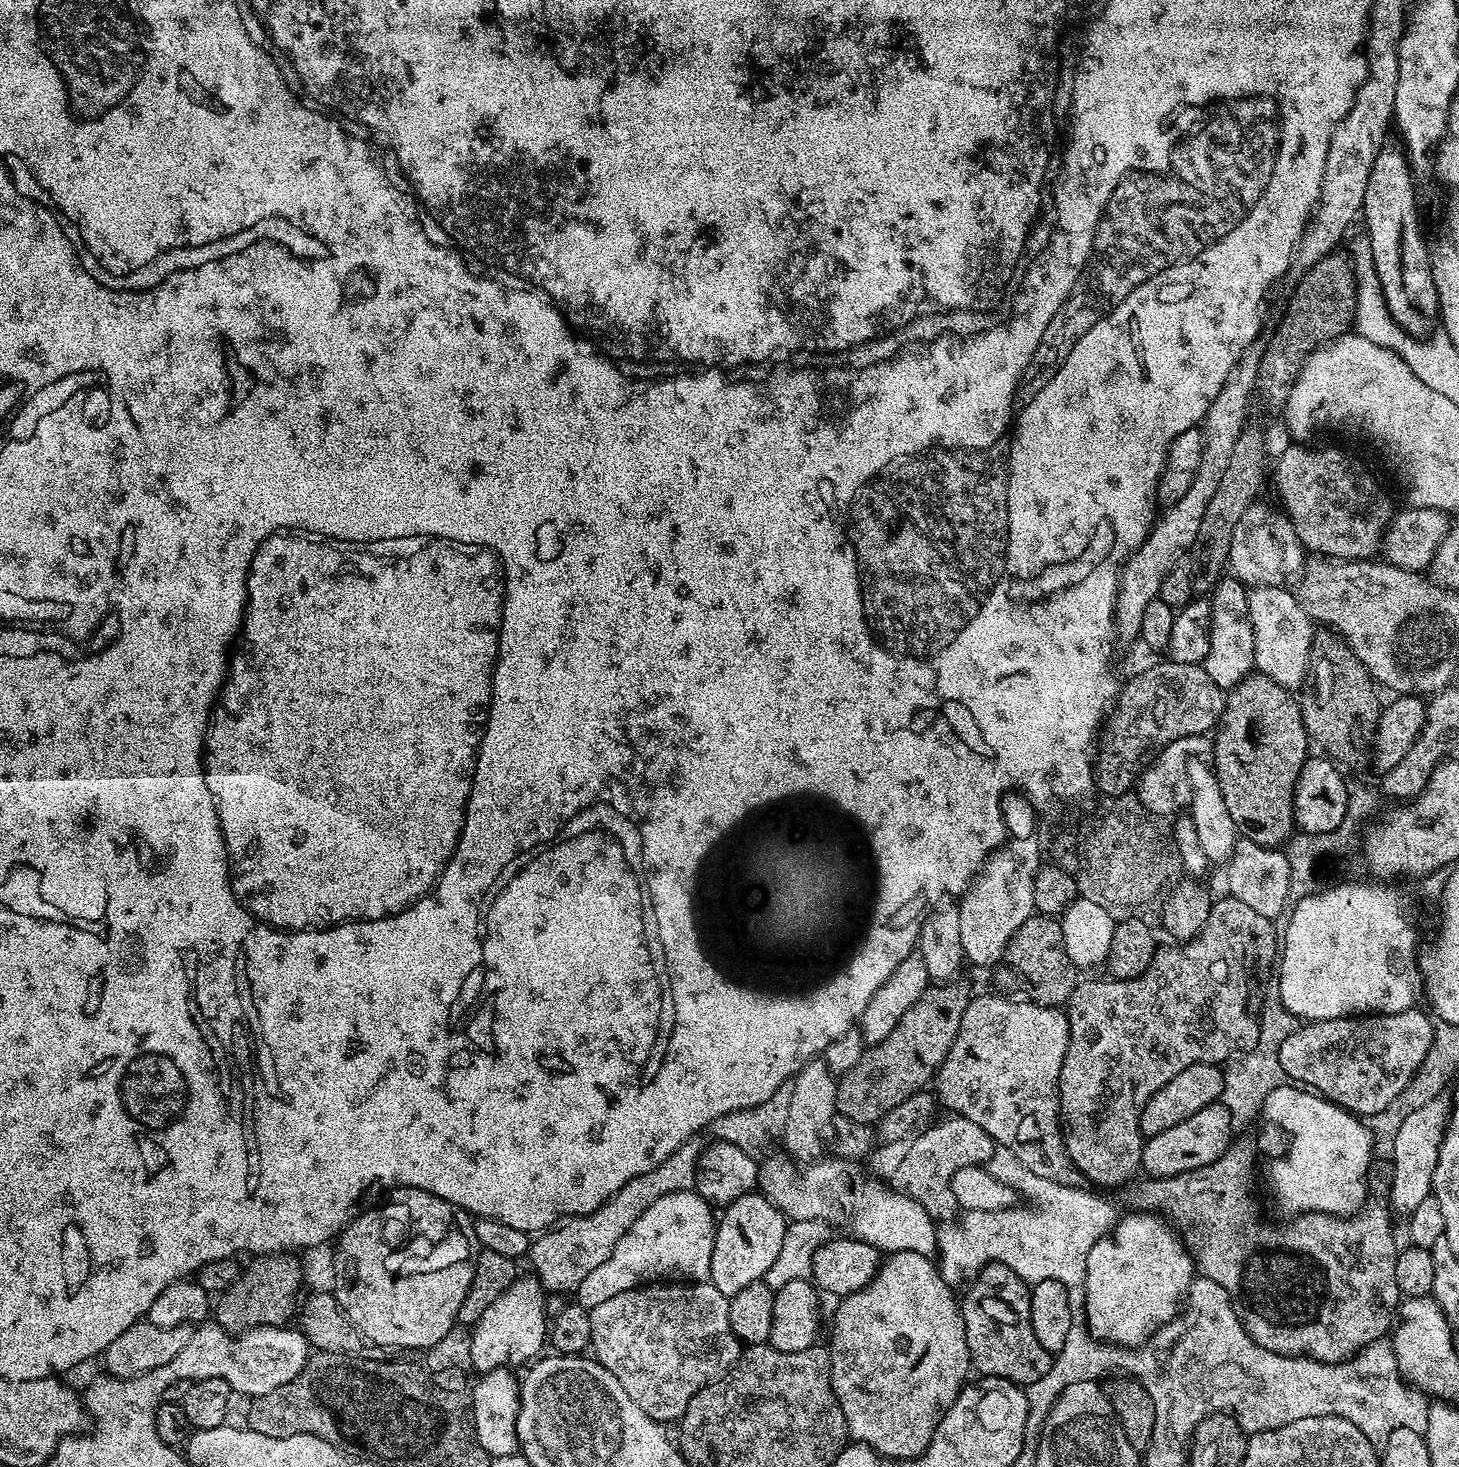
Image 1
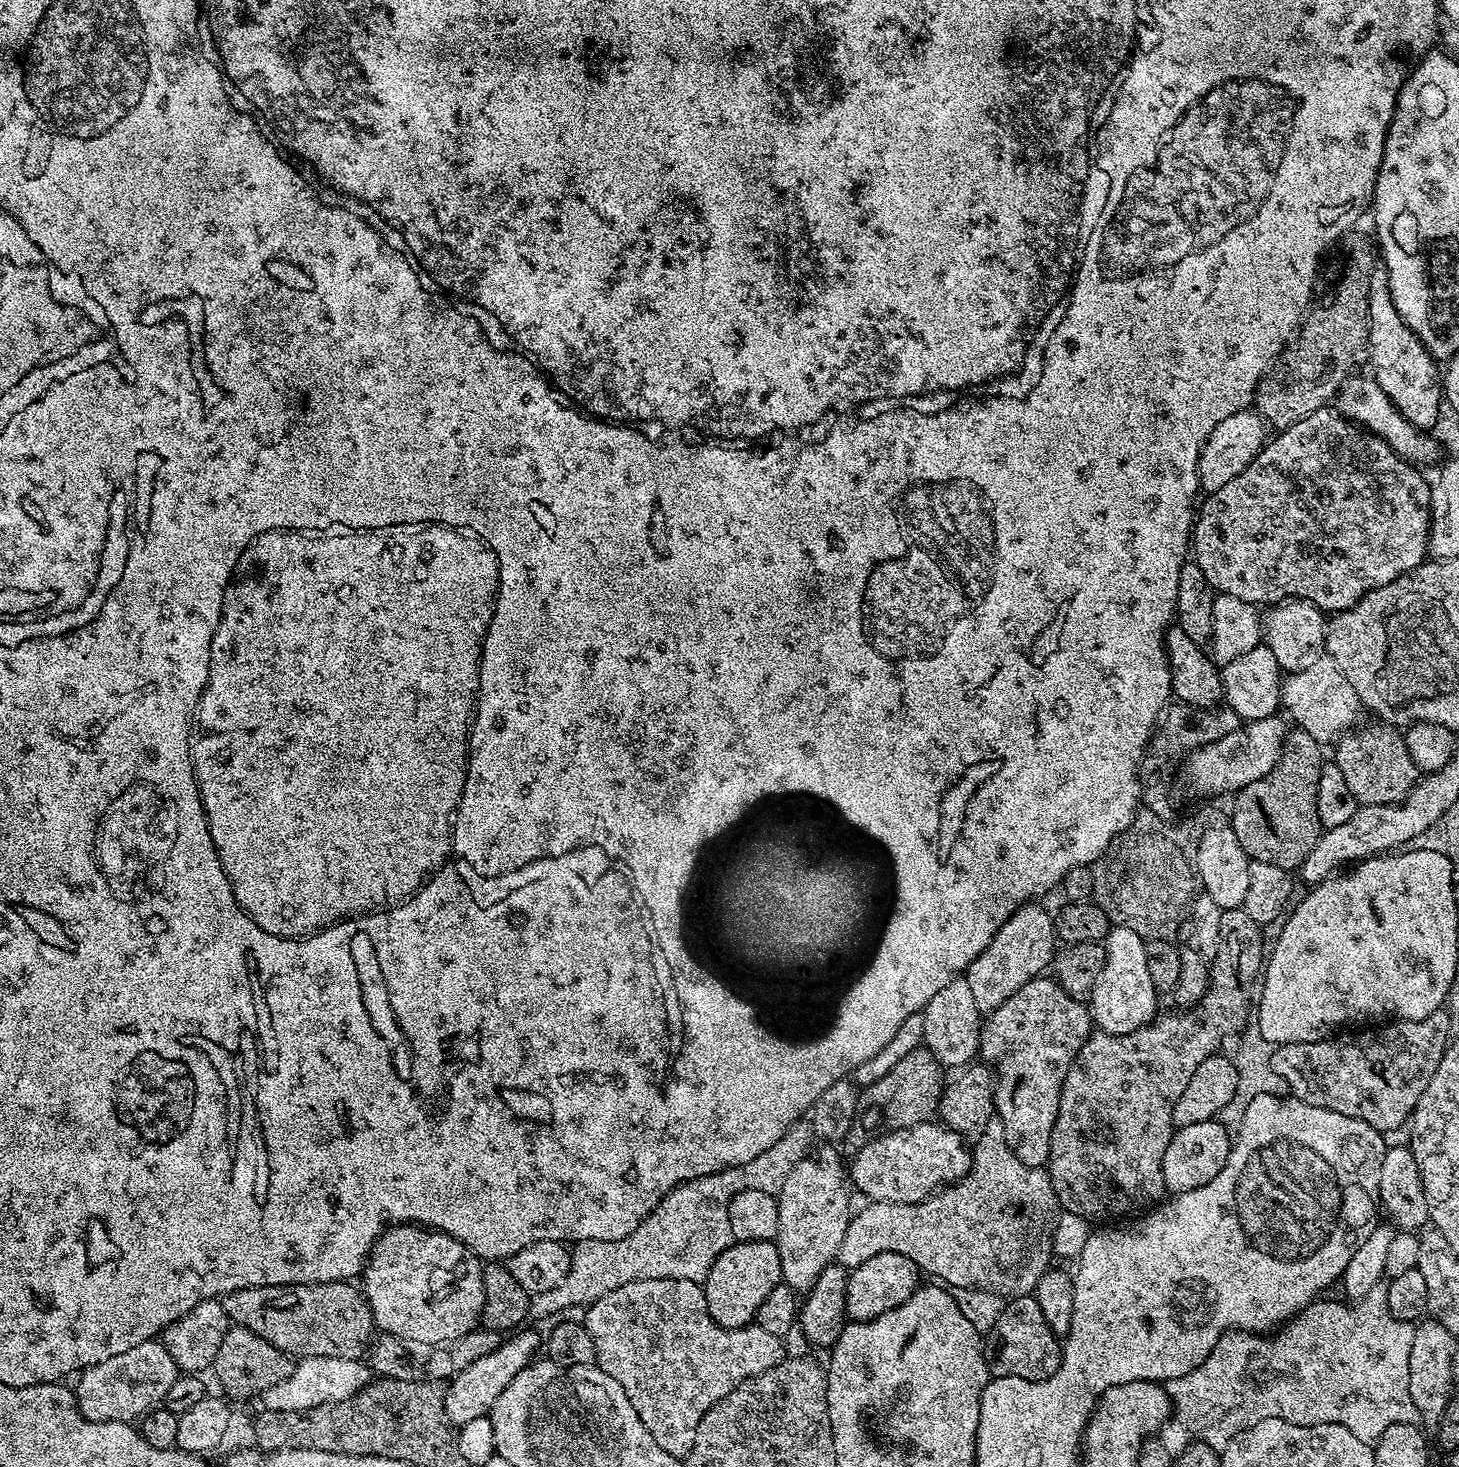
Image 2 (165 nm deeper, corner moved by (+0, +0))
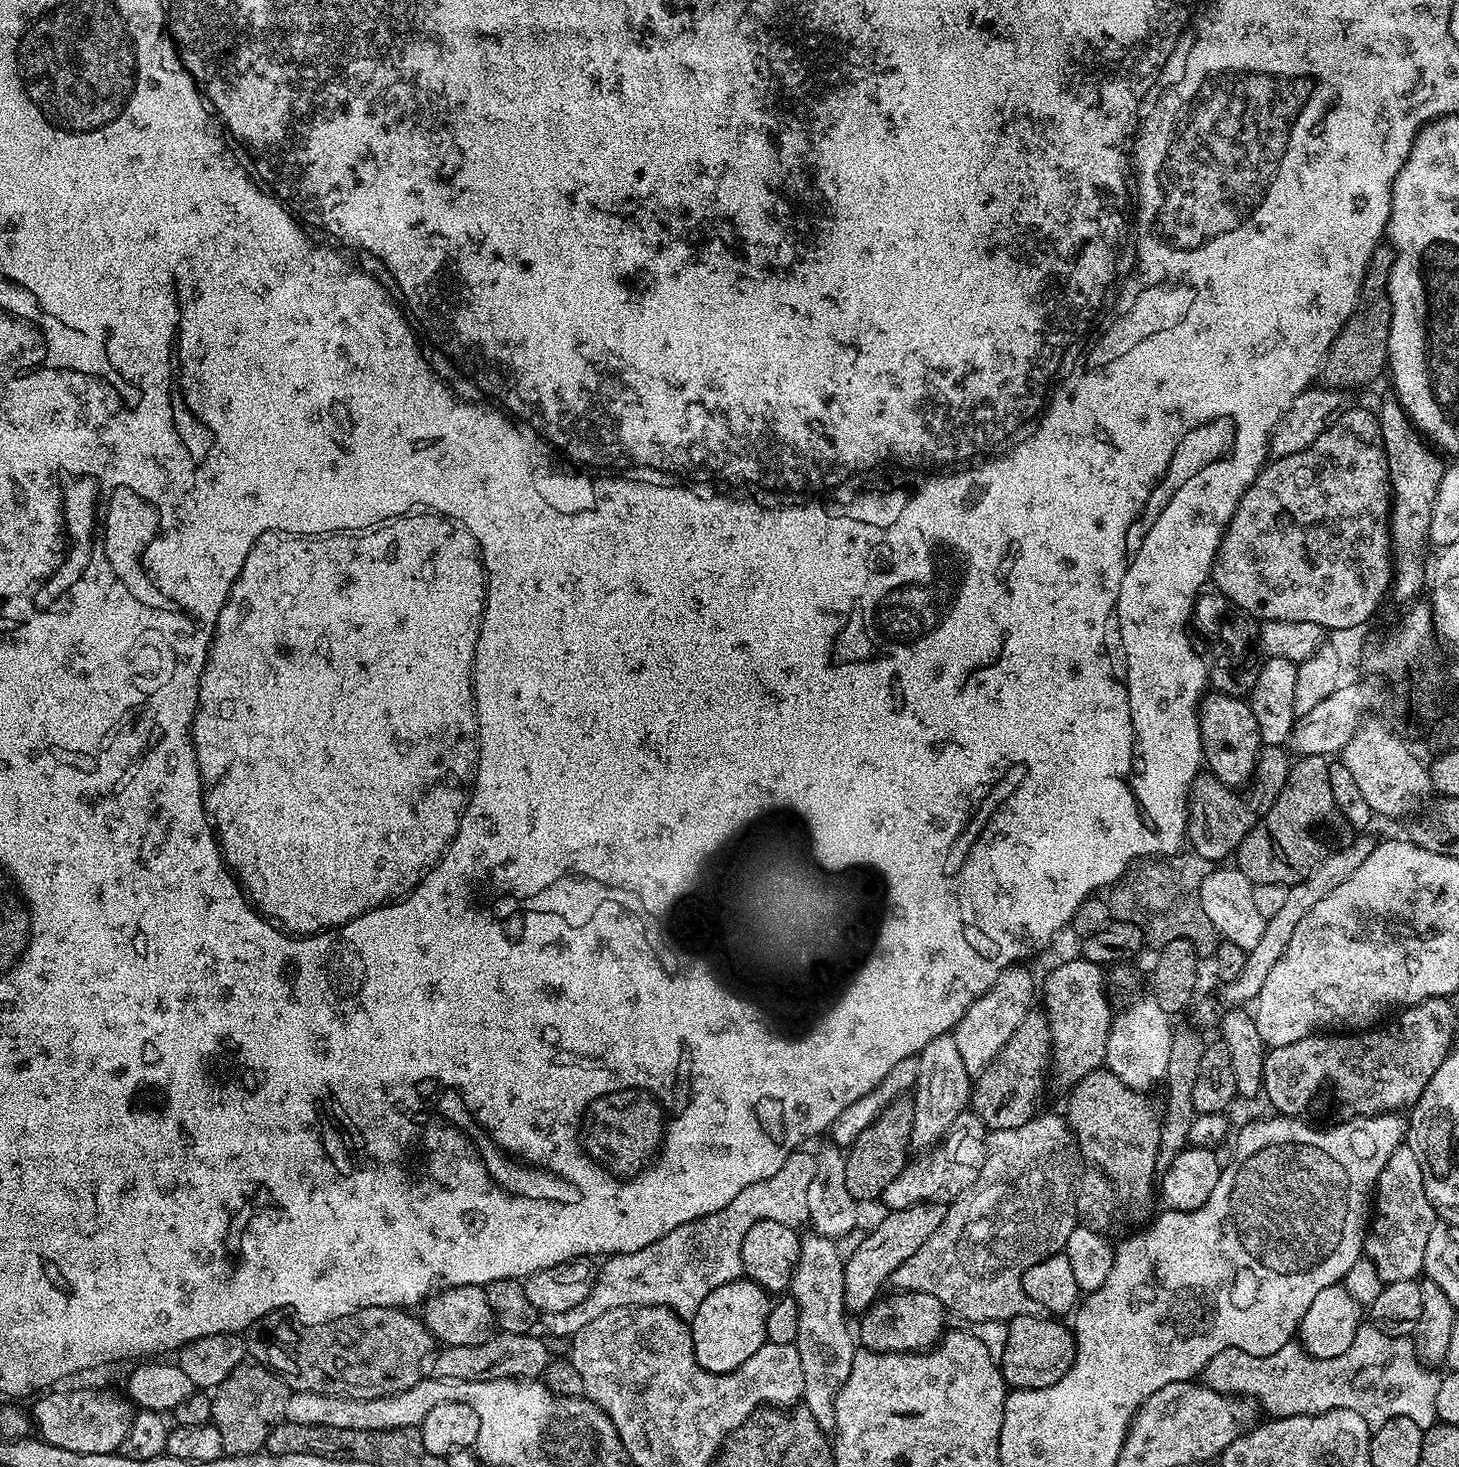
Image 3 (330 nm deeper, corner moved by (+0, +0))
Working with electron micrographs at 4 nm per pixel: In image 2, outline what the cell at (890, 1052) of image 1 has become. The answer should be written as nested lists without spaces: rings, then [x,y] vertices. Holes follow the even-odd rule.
[[[921,1046],[915,1048],[910,1054],[906,1054],[904,1058],[896,1066],[894,1070],[890,1070],[890,1074],[883,1075],[870,1087],[863,1089],[858,1096],[858,1120],[862,1125],[869,1124],[870,1127],[876,1128],[872,1130],[891,1130],[893,1128],[913,1128],[916,1124],[923,1124],[929,1119],[928,1116],[937,1111],[940,1105],[940,1093],[944,1090],[946,1076],[942,1071],[942,1065],[934,1058],[934,1054],[929,1052],[927,1048]]]

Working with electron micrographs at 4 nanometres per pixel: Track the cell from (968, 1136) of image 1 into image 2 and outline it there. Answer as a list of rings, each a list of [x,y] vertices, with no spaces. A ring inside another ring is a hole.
[[[998,1118],[986,1122],[974,1143],[976,1148],[974,1144],[971,1149],[972,1168],[955,1184],[933,1192],[916,1204],[895,1204],[889,1200],[865,1203],[865,1208],[849,1219],[842,1242],[836,1250],[835,1263],[851,1270],[874,1258],[874,1254],[893,1252],[906,1254],[906,1258],[910,1258],[921,1273],[928,1275],[929,1272],[932,1275],[929,1277],[953,1289],[992,1289],[993,1292],[1016,1296],[1035,1293],[1038,1278],[1042,1278],[1054,1260],[1053,1241],[1049,1233],[1047,1236],[1040,1229],[1039,1220],[1039,1216],[1052,1211],[1055,1213],[1058,1208],[1050,1178],[1044,1168],[1028,1168],[1013,1154]]]

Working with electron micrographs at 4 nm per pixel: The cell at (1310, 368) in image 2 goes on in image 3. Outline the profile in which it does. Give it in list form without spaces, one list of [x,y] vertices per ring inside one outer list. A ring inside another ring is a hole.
[[[1382,242],[1370,258],[1364,271],[1360,287],[1360,301],[1352,311],[1352,317],[1334,338],[1332,349],[1324,361],[1322,380],[1329,388],[1360,388],[1363,384],[1372,384],[1380,375],[1385,375],[1388,366],[1388,343],[1390,342],[1390,322],[1392,321],[1392,303],[1388,293],[1390,270],[1394,270],[1396,252],[1391,244]]]

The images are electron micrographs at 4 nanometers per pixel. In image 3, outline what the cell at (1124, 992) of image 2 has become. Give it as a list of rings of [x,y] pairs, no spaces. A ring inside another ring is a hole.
[[[1155,998],[1144,999],[1133,999],[1125,1012],[1115,1013],[1106,1046],[1106,1067],[1135,1092],[1147,1093],[1148,1088],[1154,1087],[1156,1083],[1159,1085],[1166,1074],[1174,1027],[1168,1021],[1171,1020],[1169,1013],[1158,1006]]]

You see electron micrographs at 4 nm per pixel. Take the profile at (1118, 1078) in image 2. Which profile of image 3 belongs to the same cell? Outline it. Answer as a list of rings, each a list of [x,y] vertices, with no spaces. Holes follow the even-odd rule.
[[[1101,1066],[1092,1072],[1087,1072],[1085,1076],[1079,1080],[1077,1084],[1073,1084],[1068,1096],[1068,1112],[1066,1111],[1066,1119],[1072,1127],[1072,1133],[1076,1136],[1076,1141],[1080,1147],[1080,1155],[1083,1160],[1082,1175],[1080,1183],[1076,1189],[1076,1218],[1083,1227],[1094,1230],[1098,1234],[1109,1238],[1120,1238],[1125,1234],[1131,1233],[1133,1230],[1139,1229],[1141,1226],[1149,1223],[1152,1212],[1152,1200],[1154,1204],[1154,1185],[1158,1180],[1156,1170],[1156,1159],[1158,1158],[1158,1150],[1160,1149],[1160,1121],[1161,1117],[1152,1109],[1149,1098],[1143,1092],[1135,1092],[1130,1086],[1126,1086],[1126,1082],[1122,1082],[1113,1072],[1109,1072],[1107,1067]]]

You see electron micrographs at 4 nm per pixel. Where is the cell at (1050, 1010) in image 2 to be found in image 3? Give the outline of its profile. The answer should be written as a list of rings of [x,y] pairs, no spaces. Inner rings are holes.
[[[1075,959],[1064,960],[1057,968],[1050,969],[1044,980],[1048,987],[1046,1015],[1052,1035],[1050,1068],[1055,1083],[1057,1080],[1064,1090],[1071,1089],[1087,1072],[1105,1063],[1108,1035],[1114,1019],[1114,1008],[1108,1005],[1110,992],[1106,987],[1105,969],[1086,959]]]

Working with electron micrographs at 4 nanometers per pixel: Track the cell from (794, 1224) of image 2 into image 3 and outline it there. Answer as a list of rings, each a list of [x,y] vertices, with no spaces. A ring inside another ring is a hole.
[[[808,1234],[801,1239],[800,1257],[796,1268],[792,1272],[792,1283],[790,1295],[796,1299],[798,1306],[798,1330],[794,1341],[798,1350],[798,1358],[802,1358],[802,1382],[804,1383],[804,1395],[802,1397],[803,1407],[814,1414],[814,1422],[825,1434],[831,1433],[836,1426],[834,1418],[834,1402],[838,1390],[850,1378],[850,1366],[854,1362],[858,1351],[857,1341],[854,1339],[854,1332],[848,1329],[844,1321],[846,1309],[844,1307],[844,1260],[842,1252],[836,1249],[837,1241],[827,1236]]]

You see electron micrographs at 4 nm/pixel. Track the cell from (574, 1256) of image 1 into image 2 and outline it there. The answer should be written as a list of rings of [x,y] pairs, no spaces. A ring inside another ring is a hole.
[[[797,1122],[789,1125],[783,1136],[770,1148],[764,1150],[750,1162],[739,1164],[737,1167],[725,1168],[720,1172],[712,1172],[709,1176],[700,1176],[697,1180],[688,1180],[661,1198],[651,1213],[626,1238],[618,1238],[610,1242],[601,1240],[578,1240],[571,1245],[568,1272],[560,1284],[552,1290],[535,1293],[528,1301],[528,1310],[535,1316],[559,1317],[559,1312],[567,1308],[576,1308],[593,1304],[598,1298],[610,1294],[610,1290],[618,1290],[618,1286],[626,1286],[626,1282],[640,1279],[689,1279],[698,1285],[703,1285],[708,1276],[710,1266],[718,1258],[718,1254],[725,1252],[735,1243],[733,1231],[730,1228],[727,1205],[736,1193],[746,1190],[762,1190],[773,1194],[779,1193],[782,1182],[786,1180],[790,1170],[807,1157],[808,1142],[814,1138],[812,1127],[806,1122]]]

